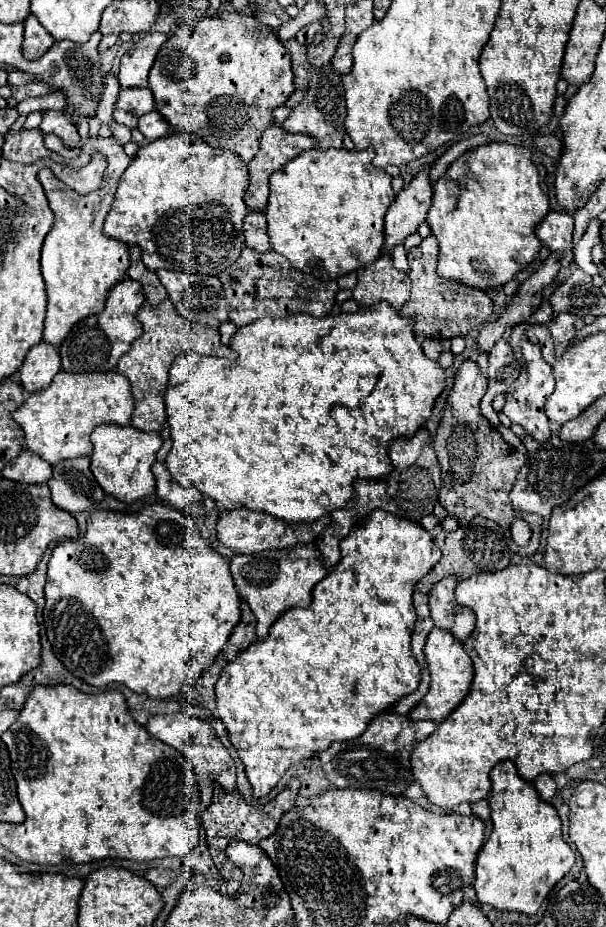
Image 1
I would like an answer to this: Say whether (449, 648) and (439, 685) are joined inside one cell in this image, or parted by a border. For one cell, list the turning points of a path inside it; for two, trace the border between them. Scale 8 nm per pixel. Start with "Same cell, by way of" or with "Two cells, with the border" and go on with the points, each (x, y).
Same cell, by way of (453, 668)

